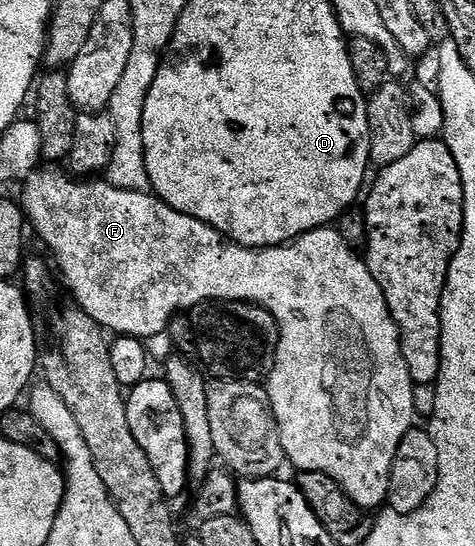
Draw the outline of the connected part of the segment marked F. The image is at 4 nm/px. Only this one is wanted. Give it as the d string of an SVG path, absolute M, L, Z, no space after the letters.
M46 165L46 166L43 166L43 167L42 167L42 168L41 168L41 169L39 169L39 170L37 170L37 171L34 171L34 172L33 172L33 173L31 173L31 174L30 174L30 175L29 175L29 177L28 177L28 178L26 178L26 179L25 179L25 181L24 181L24 182L23 182L23 183L22 183L22 184L21 184L21 187L22 187L22 199L21 199L21 198L20 198L20 206L21 206L21 208L22 208L22 210L23 210L23 212L24 212L24 214L25 214L25 216L26 216L26 218L27 218L27 220L28 220L28 223L29 223L29 226L30 226L30 227L31 227L31 228L32 228L32 231L33 231L33 234L34 234L34 231L35 231L35 233L36 233L36 234L38 234L38 235L39 235L39 237L40 237L40 238L42 238L42 239L43 239L43 241L44 241L44 242L46 242L46 247L47 247L47 249L48 249L48 250L50 250L50 251L51 251L51 253L52 253L52 254L54 254L54 259L55 259L55 260L54 260L54 259L53 259L53 262L54 262L54 263L55 263L55 264L56 264L56 267L57 267L57 263L56 263L56 262L58 262L58 267L59 267L59 268L58 268L58 267L57 267L57 270L58 270L58 271L59 271L59 272L60 272L60 275L61 275L61 271L60 271L60 270L62 270L62 275L63 275L63 277L64 277L64 278L66 278L66 283L67 283L67 285L68 285L68 286L70 286L70 291L71 291L71 293L72 293L72 294L74 294L74 299L73 299L73 302L74 302L74 303L75 303L75 304L77 304L77 306L79 306L79 307L81 307L81 309L82 309L82 311L83 311L83 312L84 312L84 313L88 313L88 317L92 317L92 321L96 321L96 322L97 322L97 323L99 323L99 325L100 325L100 326L101 326L101 327L102 327L102 328L103 328L103 329L105 329L105 330L106 330L106 331L107 331L107 332L110 332L110 333L113 333L113 331L115 331L115 332L114 332L114 333L113 333L113 334L114 334L114 335L115 335L115 336L118 336L118 337L125 337L125 338L128 338L128 339L141 339L141 340L143 340L143 341L145 341L145 340L147 340L147 339L151 339L151 337L153 337L153 335L161 335L161 334L163 334L163 332L165 332L165 329L166 329L166 327L167 327L167 326L168 326L168 325L169 325L169 323L170 323L170 319L171 319L171 318L173 318L173 316L174 316L174 315L177 315L177 314L179 314L179 313L186 313L186 312L189 312L189 310L190 310L190 308L192 308L192 307L194 307L194 306L195 306L195 305L196 305L196 304L198 304L198 303L209 303L209 302L211 302L211 301L229 301L229 302L231 302L231 303L252 303L252 304L254 304L254 306L256 306L256 307L263 307L263 308L264 308L264 310L266 310L266 311L267 311L267 312L268 312L268 313L272 313L272 317L276 317L276 325L277 325L277 326L278 326L278 352L277 352L277 353L276 353L276 357L275 357L275 358L274 358L274 367L273 367L273 369L271 369L271 370L270 370L270 374L269 374L269 376L268 376L268 382L267 382L267 383L266 383L266 384L265 384L265 389L266 389L266 396L267 396L267 397L268 397L268 398L269 398L269 399L270 399L270 408L271 408L271 409L272 409L272 413L273 413L273 414L274 414L274 416L275 416L275 417L276 417L276 421L277 421L277 422L278 422L278 432L279 432L279 433L280 433L280 441L281 441L281 442L282 442L282 448L283 448L283 449L284 449L284 453L285 453L285 454L286 454L286 459L287 459L287 460L288 460L288 463L289 463L289 466L290 466L290 463L291 463L291 465L292 465L292 466L294 466L294 467L298 467L298 468L297 468L297 470L298 470L298 471L299 471L299 472L304 472L304 471L315 471L315 472L316 472L316 473L324 473L324 474L325 474L325 475L327 475L327 476L328 476L328 477L332 477L332 481L336 481L336 485L340 485L340 489L344 489L344 493L348 493L348 497L352 497L352 501L356 501L356 505L360 505L360 506L361 506L361 507L365 507L365 508L367 508L367 509L373 509L373 507L378 507L378 506L379 506L379 507L378 507L378 508L381 508L381 507L382 507L382 506L383 506L383 504L385 504L385 503L386 503L386 498L387 498L387 497L388 497L388 489L389 489L389 488L390 488L390 474L391 474L391 473L392 473L392 461L396 461L396 449L400 449L400 441L404 441L404 437L405 437L405 436L406 436L406 435L407 435L407 434L408 434L408 433L409 433L409 431L410 431L410 430L411 430L411 429L412 429L412 428L413 428L413 427L414 427L414 426L415 426L415 423L416 423L416 416L415 416L415 413L414 413L414 411L413 411L413 389L414 389L414 387L415 387L415 384L414 384L414 382L413 382L413 381L412 381L412 377L411 377L411 376L410 376L410 374L409 374L409 373L408 373L408 361L404 361L404 357L403 357L403 356L402 356L402 335L401 335L401 334L400 334L400 333L399 333L399 331L398 331L398 326L397 326L397 325L396 325L396 321L395 321L395 320L394 320L394 318L393 318L393 317L392 317L392 313L391 313L391 312L390 312L390 310L389 310L389 309L388 309L388 301L384 301L384 293L383 293L383 292L382 292L382 290L381 290L381 289L380 289L380 285L379 285L379 284L378 284L378 282L377 282L377 281L376 281L376 277L372 277L372 273L371 273L371 272L370 272L370 270L369 270L369 269L368 269L368 265L367 265L367 264L366 264L366 260L365 260L365 258L363 258L363 256L362 256L362 255L361 255L361 254L359 254L359 252L356 252L356 251L353 251L353 250L352 250L352 248L350 248L350 246L349 246L349 245L348 245L348 244L347 244L347 243L346 243L346 242L345 242L345 241L344 241L344 237L340 237L340 233L339 233L339 232L338 232L338 231L337 231L337 229L335 229L335 228L334 228L334 227L333 227L333 226L328 226L328 227L318 227L318 228L317 228L317 229L316 229L316 230L314 230L314 231L309 231L309 232L308 232L308 233L304 233L304 234L303 234L303 235L301 235L301 237L300 237L300 238L298 238L298 239L291 239L291 240L290 240L290 242L289 242L289 243L284 243L284 244L282 244L282 246L280 246L280 247L260 247L260 248L257 248L257 247L242 247L242 246L240 246L240 245L239 245L239 243L232 243L232 242L230 242L230 240L229 240L229 239L227 239L227 238L226 238L226 236L225 236L225 235L222 235L222 234L221 234L221 233L220 233L220 232L218 232L218 231L217 231L217 230L216 230L216 229L212 229L212 228L211 228L211 227L210 227L210 226L209 226L209 225L208 225L208 224L206 224L206 223L205 223L205 222L204 222L204 221L200 221L200 220L199 220L199 219L197 219L197 218L196 218L196 217L188 217L188 216L187 216L187 215L185 215L185 214L184 214L184 213L180 213L180 212L179 212L179 211L177 211L177 210L176 210L176 209L172 209L172 208L171 208L171 207L170 207L170 206L169 206L169 205L167 205L167 204L166 204L166 202L164 202L164 201L163 201L163 199L159 199L159 198L158 198L158 196L157 196L157 195L155 195L155 194L153 194L153 193L151 193L151 192L150 192L150 191L128 191L128 190L126 190L126 189L116 189L116 188L115 188L115 187L113 187L113 186L112 186L112 184L110 184L110 183L108 183L108 182L106 182L106 180L105 180L105 178L102 178L102 177L75 177L75 176L74 176L74 175L73 175L73 174L70 174L70 173L67 173L67 172L66 172L66 171L65 171L65 170L63 170L63 171L64 171L64 172L62 172L62 171L57 171L57 169L56 169L56 168L54 168L54 167L57 167L57 166L54 166L54 165Z

